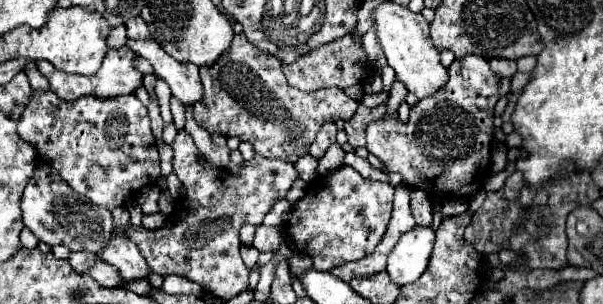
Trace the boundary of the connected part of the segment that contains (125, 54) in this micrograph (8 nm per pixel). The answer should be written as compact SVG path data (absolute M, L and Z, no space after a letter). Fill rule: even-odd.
M128 46L120 48L120 50L110 50L104 58L102 68L94 74L94 76L80 76L80 74L66 74L62 70L56 70L50 62L40 60L38 62L38 70L48 78L50 88L56 96L60 96L62 100L78 100L80 96L96 96L96 98L114 98L114 96L122 96L122 94L132 94L136 88L142 86L142 78L144 74L140 70L134 68L134 58L136 52L132 52Z

